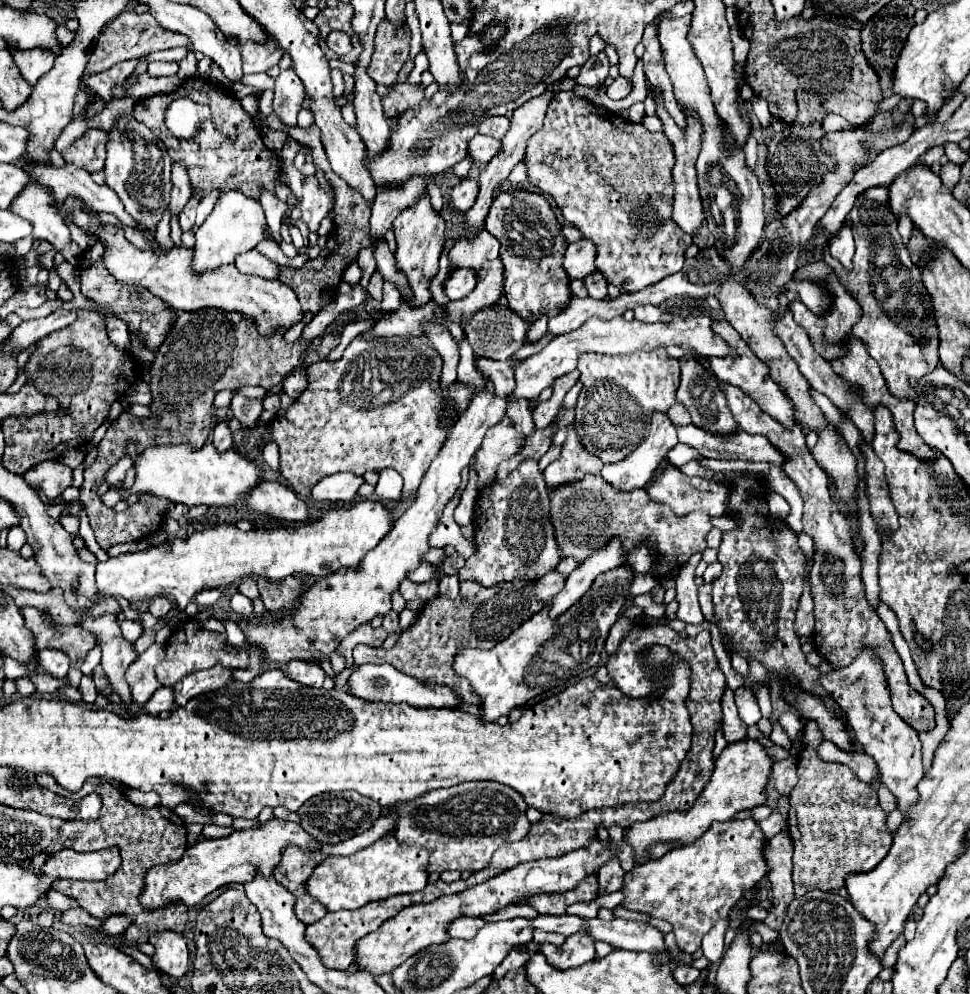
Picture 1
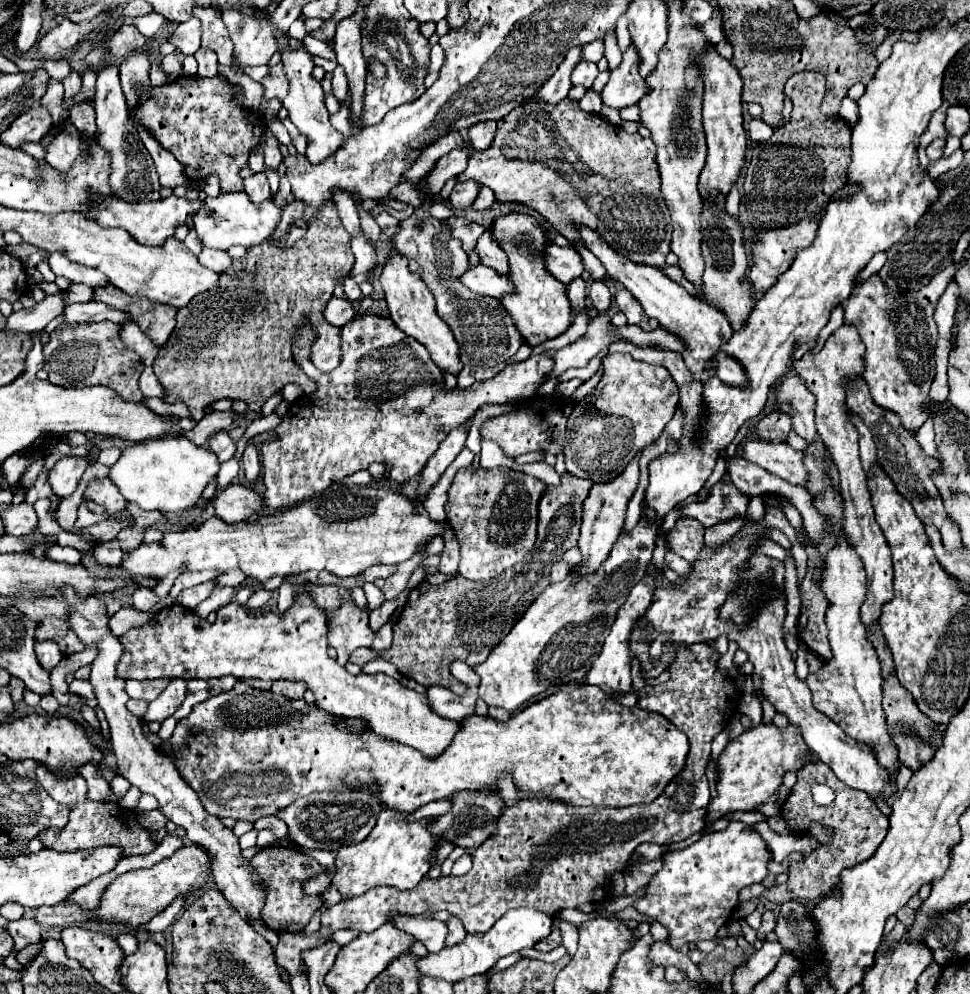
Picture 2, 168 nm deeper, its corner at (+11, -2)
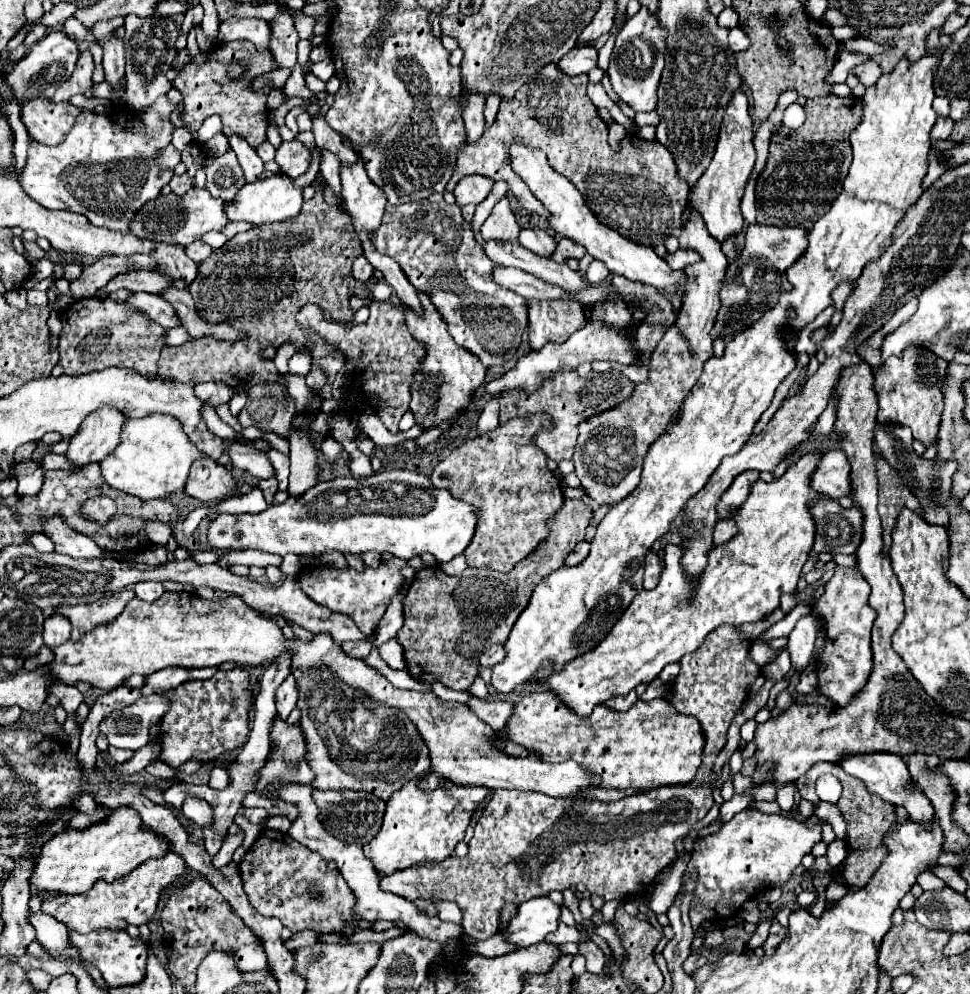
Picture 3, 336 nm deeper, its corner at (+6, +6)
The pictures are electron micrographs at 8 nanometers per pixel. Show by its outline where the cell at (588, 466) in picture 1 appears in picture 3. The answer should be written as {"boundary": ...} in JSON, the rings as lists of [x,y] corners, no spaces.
{"boundary":[[[565,498],[557,518],[549,522],[549,538],[509,574],[465,568],[463,574],[447,576],[437,566],[419,570],[407,596],[403,598],[405,624],[397,634],[397,640],[405,652],[407,672],[419,682],[441,682],[453,690],[469,690],[479,674],[479,656],[495,642],[501,644],[509,638],[509,630],[527,606],[533,586],[537,586],[537,582],[553,570],[563,568],[567,554],[575,548],[575,544],[583,542],[589,516],[591,508],[587,504]]]}

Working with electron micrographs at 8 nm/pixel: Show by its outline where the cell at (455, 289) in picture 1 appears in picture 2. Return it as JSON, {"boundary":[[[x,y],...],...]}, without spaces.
{"boundary":[[[478,264],[476,268],[470,268],[458,278],[468,290],[480,294],[480,296],[494,296],[500,298],[504,294],[512,292],[512,282],[506,276],[498,276],[490,268]]]}

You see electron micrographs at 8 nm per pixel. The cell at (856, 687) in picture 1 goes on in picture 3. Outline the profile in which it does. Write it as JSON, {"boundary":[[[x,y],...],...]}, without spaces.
{"boundary":[[[837,566],[833,578],[825,584],[825,594],[815,602],[815,616],[825,622],[827,640],[825,650],[817,658],[817,678],[819,692],[827,696],[833,704],[845,706],[861,686],[865,686],[871,668],[873,668],[873,652],[871,652],[871,626],[877,618],[877,612],[867,604],[869,584],[861,576],[857,568]]]}

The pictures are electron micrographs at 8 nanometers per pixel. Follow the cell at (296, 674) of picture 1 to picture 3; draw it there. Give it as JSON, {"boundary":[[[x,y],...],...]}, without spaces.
{"boundary":[[[289,676],[283,684],[281,690],[277,690],[277,714],[281,720],[285,720],[291,710],[297,704],[297,688],[295,688],[295,678]]]}

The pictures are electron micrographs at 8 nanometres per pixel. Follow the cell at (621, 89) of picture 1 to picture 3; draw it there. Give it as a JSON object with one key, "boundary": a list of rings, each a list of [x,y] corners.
{"boundary":[[[641,6],[641,10],[635,16],[627,18],[625,26],[617,34],[607,76],[619,98],[635,112],[651,112],[657,106],[657,88],[665,64],[663,62],[665,38],[667,38],[665,28],[659,24],[657,16],[651,14],[645,6]]]}

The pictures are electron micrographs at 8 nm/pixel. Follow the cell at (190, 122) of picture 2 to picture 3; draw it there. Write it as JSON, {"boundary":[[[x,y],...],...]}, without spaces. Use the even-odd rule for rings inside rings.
{"boundary":[[[235,40],[235,42],[225,42],[219,48],[215,48],[205,62],[207,64],[197,64],[197,66],[195,66],[195,62],[187,64],[173,80],[173,86],[179,88],[183,94],[185,112],[181,114],[181,120],[189,126],[189,130],[197,130],[207,116],[219,114],[221,122],[223,122],[223,130],[241,130],[241,134],[247,136],[247,142],[251,146],[259,146],[261,142],[265,142],[265,130],[269,124],[269,120],[267,120],[267,114],[269,114],[267,94],[271,92],[271,86],[267,86],[261,92],[255,92],[251,88],[251,82],[257,76],[277,70],[273,54],[269,50],[259,52],[253,46],[253,42],[249,42],[249,40]],[[235,60],[243,60],[249,64],[249,70],[243,76],[243,80],[229,80],[227,78],[223,62],[235,62]]]}

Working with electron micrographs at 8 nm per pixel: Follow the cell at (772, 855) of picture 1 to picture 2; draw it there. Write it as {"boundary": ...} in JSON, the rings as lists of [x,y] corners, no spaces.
{"boundary":[[[766,910],[766,912],[762,914],[762,926],[758,928],[758,938],[764,940],[764,936],[774,930],[774,926],[776,926],[776,916],[774,916],[772,910]]]}

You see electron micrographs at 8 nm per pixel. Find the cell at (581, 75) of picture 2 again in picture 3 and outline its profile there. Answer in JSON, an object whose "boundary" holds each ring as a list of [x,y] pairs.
{"boundary":[[[583,46],[583,48],[573,48],[569,54],[565,54],[565,58],[561,58],[559,68],[563,74],[567,76],[579,76],[579,74],[587,74],[591,68],[597,66],[597,50],[591,46]]]}

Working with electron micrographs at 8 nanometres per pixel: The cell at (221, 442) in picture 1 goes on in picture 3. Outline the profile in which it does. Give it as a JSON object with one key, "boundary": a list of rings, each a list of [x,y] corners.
{"boundary":[[[229,442],[227,452],[229,452],[231,462],[233,462],[235,468],[245,470],[245,472],[249,472],[251,476],[255,476],[259,480],[267,480],[267,478],[275,476],[275,470],[273,470],[265,452],[259,452],[253,446],[239,444],[239,442]]]}

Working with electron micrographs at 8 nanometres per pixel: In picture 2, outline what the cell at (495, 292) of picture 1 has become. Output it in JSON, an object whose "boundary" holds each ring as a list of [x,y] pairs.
{"boundary":[[[488,232],[482,234],[482,238],[480,238],[478,246],[476,246],[476,252],[480,256],[480,264],[496,270],[498,274],[508,274],[508,258],[500,250],[500,246],[496,246],[496,242],[492,242]]]}

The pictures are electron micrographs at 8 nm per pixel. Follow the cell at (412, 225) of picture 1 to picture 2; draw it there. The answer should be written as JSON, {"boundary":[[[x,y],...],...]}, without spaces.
{"boundary":[[[390,246],[390,256],[388,256],[386,264],[382,266],[382,274],[380,274],[378,280],[380,280],[382,288],[384,288],[386,304],[388,304],[388,312],[390,312],[392,322],[402,332],[406,332],[408,336],[422,342],[428,348],[428,352],[432,354],[432,360],[442,370],[458,374],[462,370],[462,364],[460,364],[460,358],[458,358],[458,342],[452,336],[448,324],[436,314],[432,292],[428,290],[428,286],[424,286],[424,280],[420,278],[420,274],[410,272],[408,258],[402,256],[394,246]]]}

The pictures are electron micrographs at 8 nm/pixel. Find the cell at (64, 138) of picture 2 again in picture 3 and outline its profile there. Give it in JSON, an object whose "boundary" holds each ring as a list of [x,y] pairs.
{"boundary":[[[31,98],[21,102],[21,120],[33,140],[45,146],[61,144],[81,110],[69,102],[53,102],[51,98]]]}

